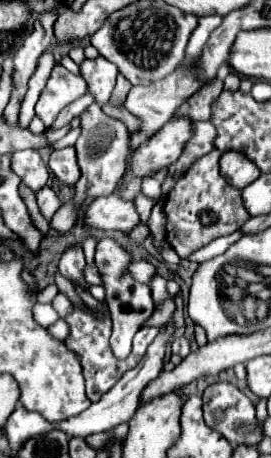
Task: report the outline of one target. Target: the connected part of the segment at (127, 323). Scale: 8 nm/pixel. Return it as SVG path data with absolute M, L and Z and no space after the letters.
M111 237L99 239L97 251L95 251L95 267L99 269L103 289L105 289L105 305L113 319L111 349L119 359L125 359L125 355L129 355L135 331L141 327L141 323L145 323L151 317L151 313L155 309L153 297L151 297L151 287L145 283L139 283L131 277L131 273L129 273L131 261L133 261L133 255L127 249L123 249L115 239L111 239Z

